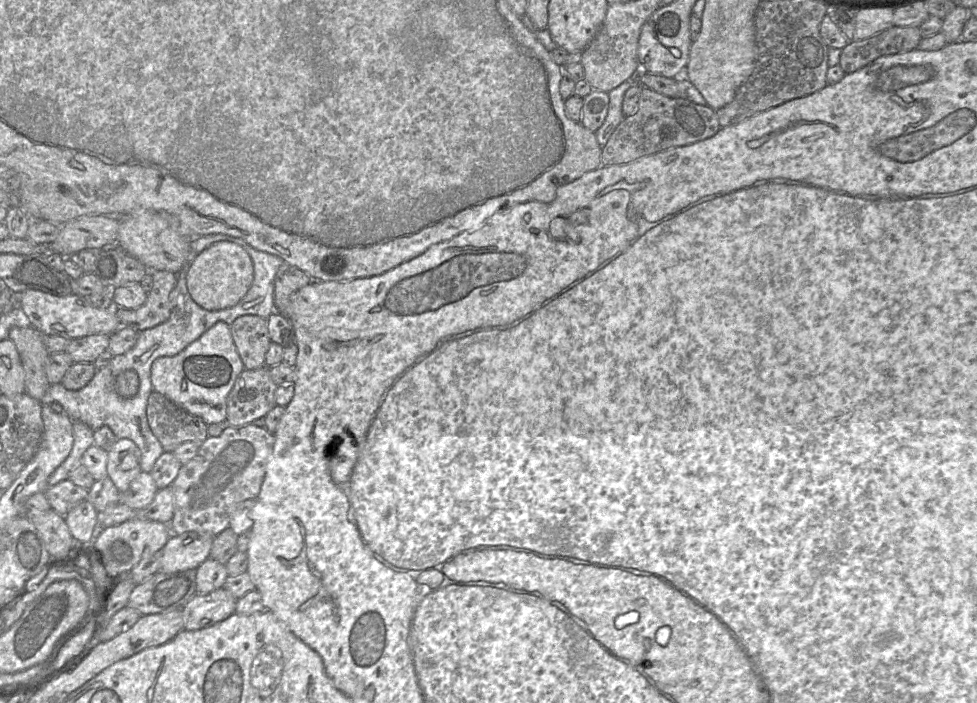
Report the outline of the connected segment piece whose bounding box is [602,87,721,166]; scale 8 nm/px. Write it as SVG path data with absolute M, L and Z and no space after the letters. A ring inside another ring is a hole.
M643 87L634 114L624 117L602 148L602 166L625 164L714 136L721 126L714 109L687 98L672 98Z

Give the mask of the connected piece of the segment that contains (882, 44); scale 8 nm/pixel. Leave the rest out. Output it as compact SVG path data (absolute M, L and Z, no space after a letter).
M892 26L869 38L849 41L841 51L839 65L846 74L853 73L878 57L917 49L921 39L919 27Z

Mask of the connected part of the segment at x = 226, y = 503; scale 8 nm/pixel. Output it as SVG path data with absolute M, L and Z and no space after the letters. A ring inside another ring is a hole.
M252 423L240 427L227 425L219 436L208 436L200 444L197 454L181 465L171 485L174 515L169 525L172 534L194 531L215 537L230 527L236 506L257 498L273 443L272 433Z

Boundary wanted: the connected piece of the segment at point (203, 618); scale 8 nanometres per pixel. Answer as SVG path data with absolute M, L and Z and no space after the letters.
M224 587L205 595L196 593L182 608L184 629L196 631L227 619L235 612L237 600Z

